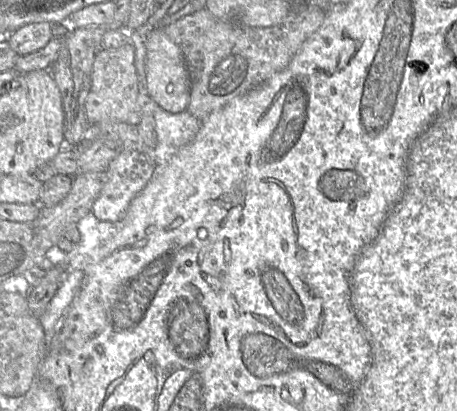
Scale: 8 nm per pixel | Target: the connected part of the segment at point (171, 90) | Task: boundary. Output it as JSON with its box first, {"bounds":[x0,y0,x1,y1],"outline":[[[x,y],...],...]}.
{"bounds":[146,28,190,113],"outline":[[[162,28],[152,30],[146,40],[146,80],[148,91],[158,106],[170,113],[186,110],[190,100],[190,77],[180,48]]]}

